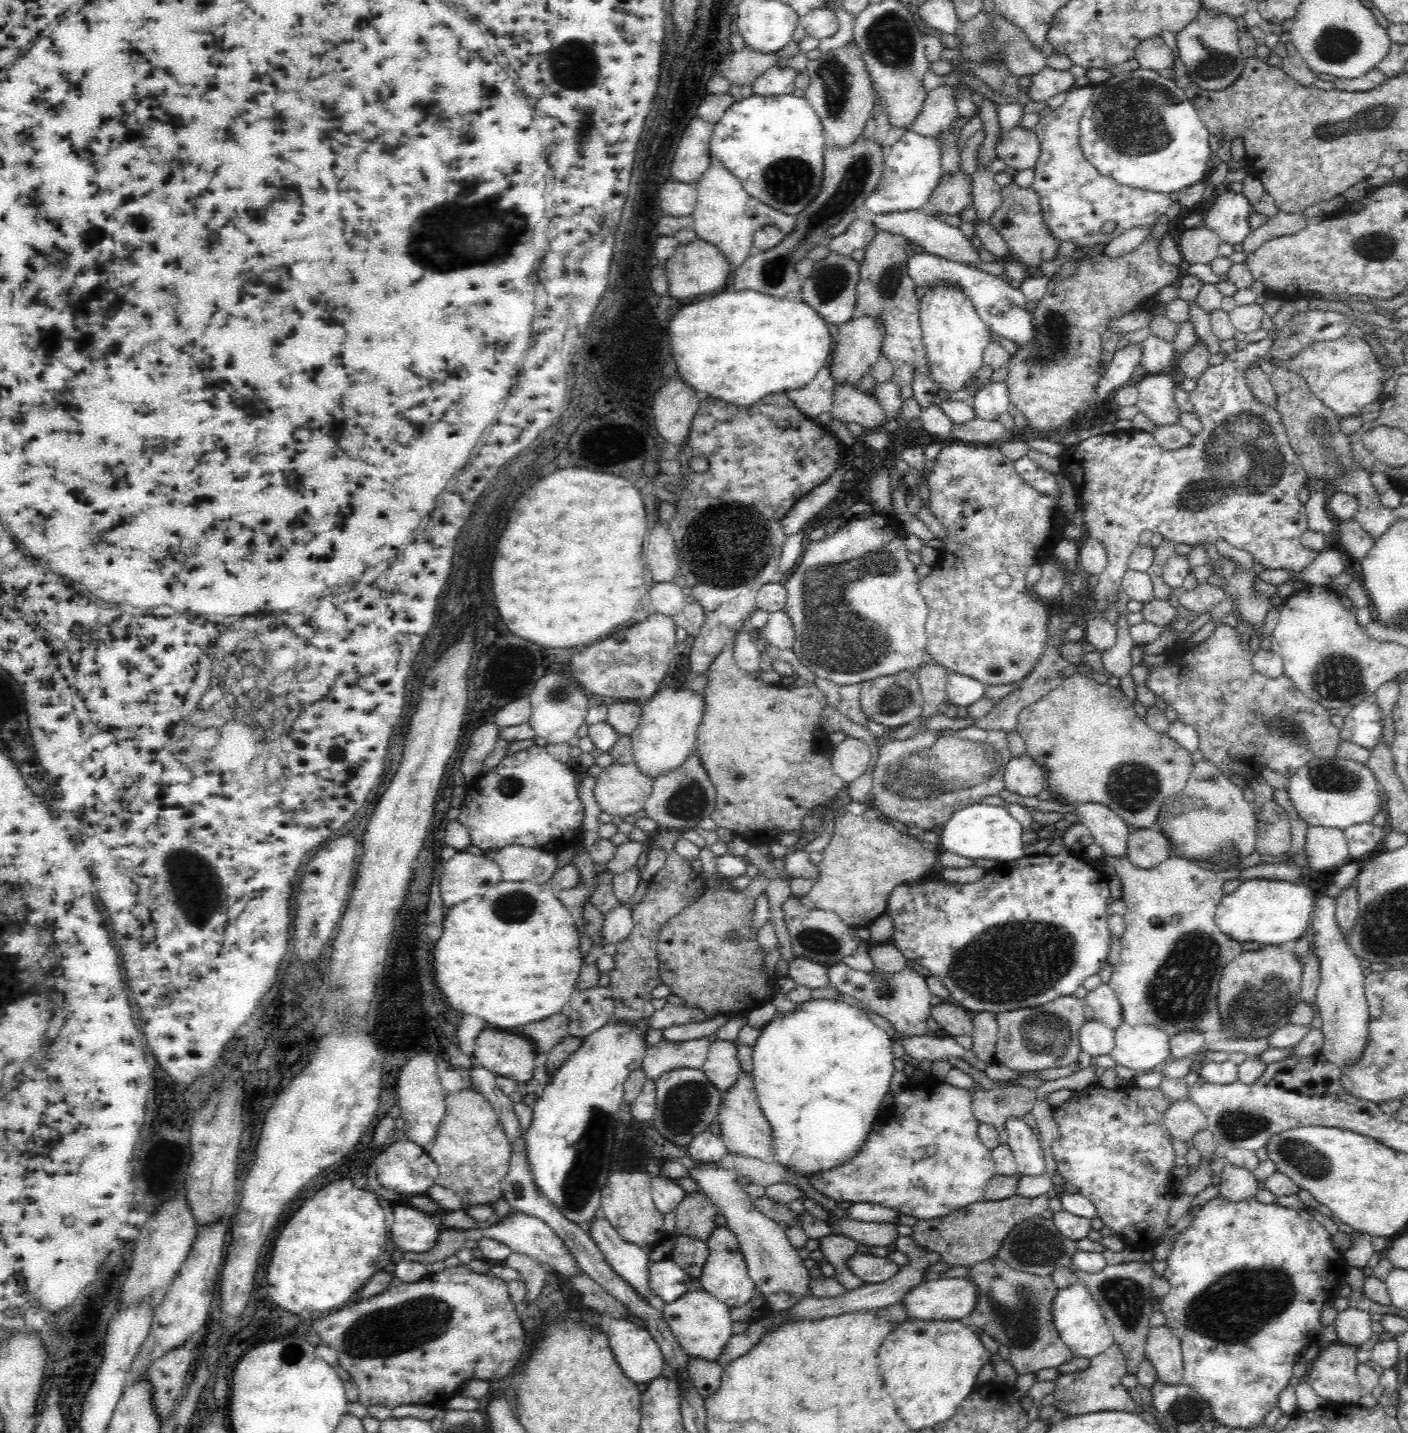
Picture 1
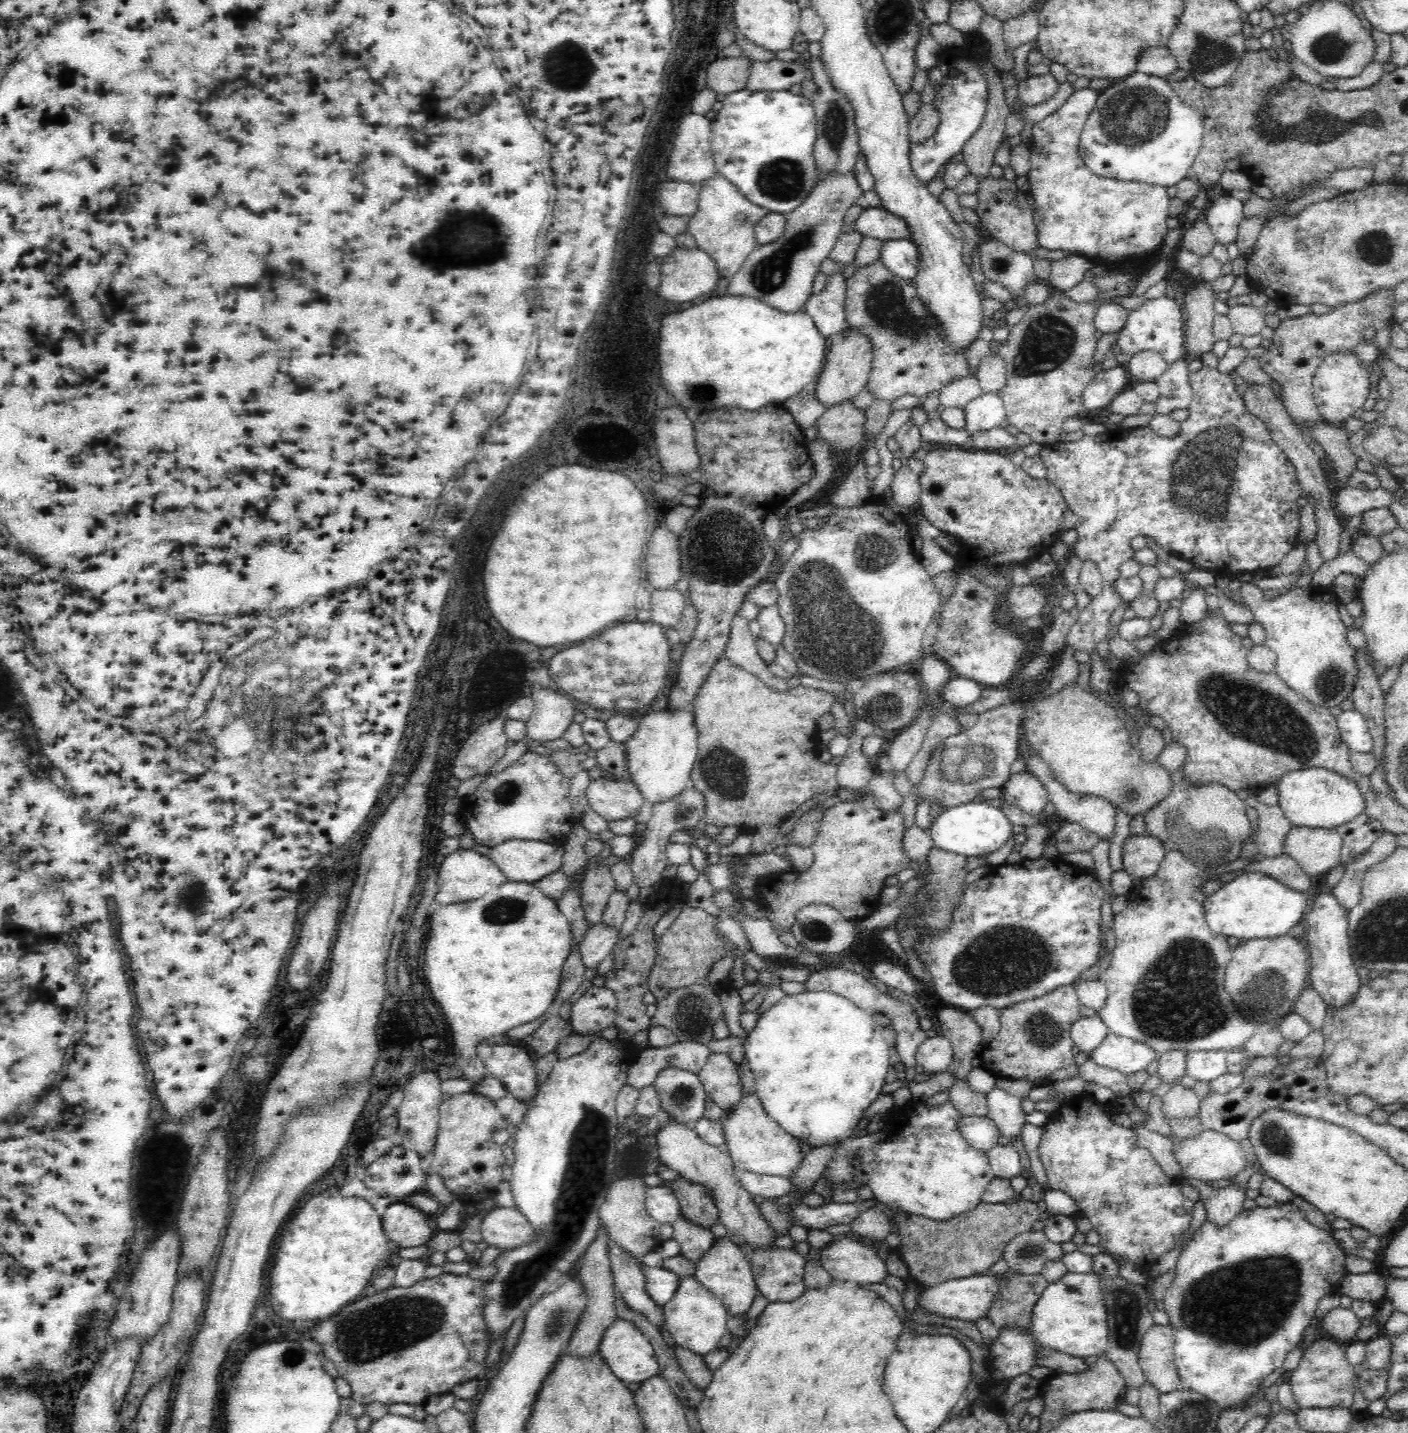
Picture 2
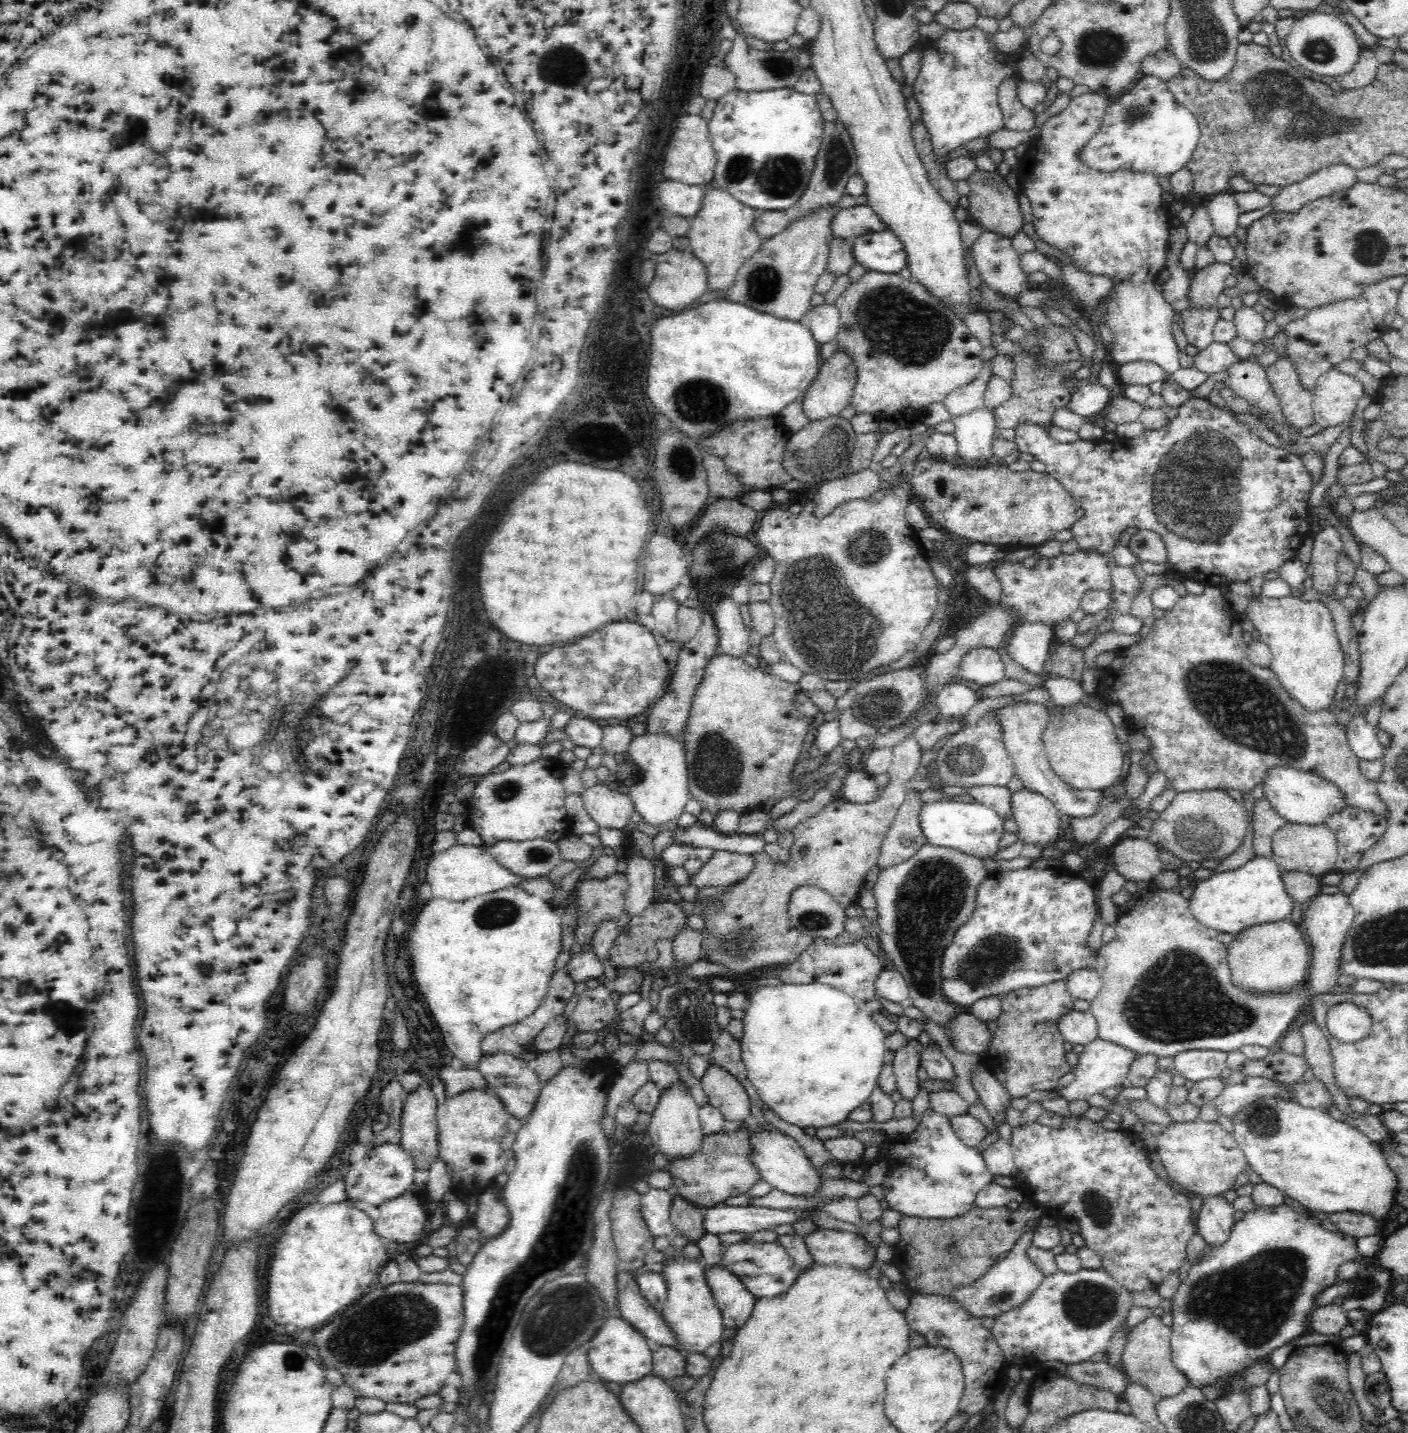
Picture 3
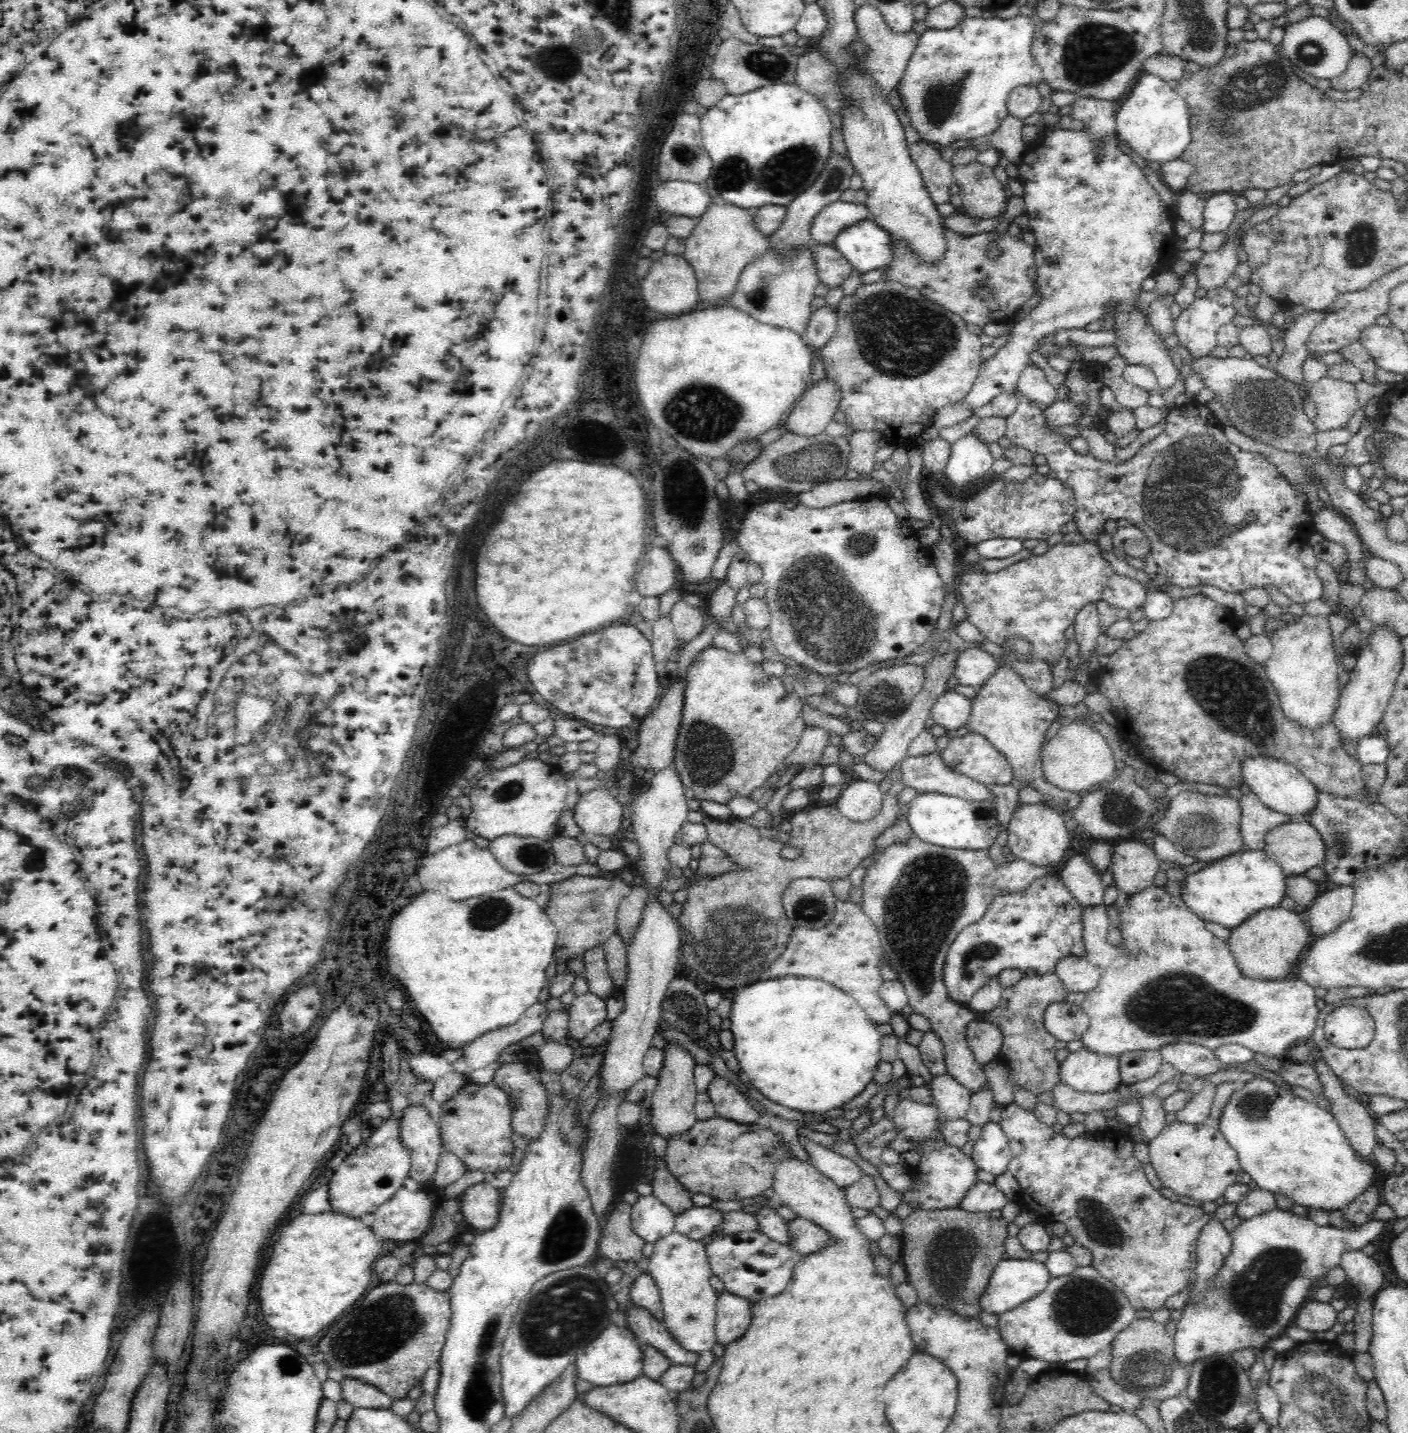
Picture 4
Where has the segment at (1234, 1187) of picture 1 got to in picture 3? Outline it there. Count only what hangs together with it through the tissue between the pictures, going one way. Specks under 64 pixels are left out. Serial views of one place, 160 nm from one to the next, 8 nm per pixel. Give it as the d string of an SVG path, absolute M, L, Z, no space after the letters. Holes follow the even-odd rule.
M1208 1196L1203 1198L1204 1205L1197 1216L1197 1232L1206 1246L1217 1247L1224 1244L1234 1224L1233 1204L1226 1202L1224 1196Z

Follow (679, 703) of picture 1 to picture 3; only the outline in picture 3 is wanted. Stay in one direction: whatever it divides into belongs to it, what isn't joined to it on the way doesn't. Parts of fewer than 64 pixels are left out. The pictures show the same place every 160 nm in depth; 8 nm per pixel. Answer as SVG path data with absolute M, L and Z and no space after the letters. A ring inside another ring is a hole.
M664 734L636 736L630 743L625 759L639 766L644 772L641 781L631 786L627 793L632 800L634 812L641 816L642 822L655 827L665 826L669 822L677 824L691 796L681 737L677 740Z

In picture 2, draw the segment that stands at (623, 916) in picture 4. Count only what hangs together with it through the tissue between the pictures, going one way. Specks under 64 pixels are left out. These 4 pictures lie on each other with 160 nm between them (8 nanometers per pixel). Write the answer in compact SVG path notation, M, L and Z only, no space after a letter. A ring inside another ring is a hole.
M691 779L687 780L686 788L673 799L664 801L653 806L651 819L647 822L646 829L643 830L642 841L638 847L630 854L630 871L632 871L633 882L638 887L652 886L656 882L661 882L662 870L669 864L666 858L666 847L670 842L672 832L676 830L692 828L696 826L698 820L704 816L704 795L696 791Z

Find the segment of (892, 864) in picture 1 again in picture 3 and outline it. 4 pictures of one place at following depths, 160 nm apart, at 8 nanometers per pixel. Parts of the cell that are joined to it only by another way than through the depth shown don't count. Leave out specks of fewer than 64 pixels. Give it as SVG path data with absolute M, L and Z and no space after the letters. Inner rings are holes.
M907 737L900 744L892 747L893 749L893 759L888 769L888 784L883 788L883 792L880 796L876 797L872 802L866 804L854 804L850 801L844 801L842 798L835 798L832 802L826 804L826 806L822 807L814 816L799 822L793 828L793 834L795 839L793 840L793 844L786 849L788 854L788 858L784 861L779 861L773 859L766 853L764 850L760 850L760 852L754 852L752 855L752 859L754 859L754 866L752 866L752 870L750 870L750 874L746 876L746 878L742 878L742 880L738 880L738 882L734 882L734 884L728 884L728 886L723 886L723 890L721 894L716 894L712 896L704 896L700 900L700 916L702 916L704 920L704 931L701 933L703 937L703 942L701 944L701 958L700 960L706 961L707 963L717 963L718 965L723 965L728 968L730 972L726 973L725 978L736 979L740 978L745 979L749 972L754 970L769 970L774 968L774 966L782 966L786 963L792 963L799 958L799 955L810 946L810 939L806 939L804 935L801 935L796 928L793 928L793 925L790 924L790 920L788 918L788 896L790 896L790 892L794 890L794 888L798 888L800 884L809 884L810 886L819 886L823 888L826 892L829 892L832 895L832 898L839 902L843 907L848 906L850 902L856 900L857 892L860 890L860 886L862 885L863 877L874 866L877 864L878 857L881 853L881 844L884 836L886 836L886 832L888 832L888 828L892 826L892 822L894 822L896 813L898 809L902 806L906 796L906 782L913 780L917 774L918 767L920 766L920 757L923 753L920 751L920 745L916 743L916 739L913 737ZM804 846L808 846L808 854L806 856L800 855L800 848L804 848Z

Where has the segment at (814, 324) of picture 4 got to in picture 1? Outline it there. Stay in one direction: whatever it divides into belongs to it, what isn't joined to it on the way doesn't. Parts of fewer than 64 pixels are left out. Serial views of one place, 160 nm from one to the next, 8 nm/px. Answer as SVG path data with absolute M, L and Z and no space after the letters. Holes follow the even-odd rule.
M829 251L824 260L814 264L814 271L807 280L803 280L799 298L812 307L826 324L841 325L854 318L856 306L856 284L858 284L859 264L850 255Z

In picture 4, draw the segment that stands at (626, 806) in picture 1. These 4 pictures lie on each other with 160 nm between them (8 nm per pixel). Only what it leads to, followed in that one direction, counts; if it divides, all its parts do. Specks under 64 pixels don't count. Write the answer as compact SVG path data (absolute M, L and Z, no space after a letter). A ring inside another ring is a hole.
M603 787L580 794L573 808L573 818L587 837L591 835L610 837L620 828L623 819L622 805Z

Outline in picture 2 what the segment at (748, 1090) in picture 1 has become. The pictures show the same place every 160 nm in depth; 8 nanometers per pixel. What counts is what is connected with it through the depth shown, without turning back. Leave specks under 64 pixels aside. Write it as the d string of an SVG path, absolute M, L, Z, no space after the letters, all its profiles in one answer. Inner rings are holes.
M757 1093L743 1094L738 1104L725 1116L723 1127L724 1149L739 1172L750 1171L791 1180L800 1168L803 1156L798 1139L770 1118Z

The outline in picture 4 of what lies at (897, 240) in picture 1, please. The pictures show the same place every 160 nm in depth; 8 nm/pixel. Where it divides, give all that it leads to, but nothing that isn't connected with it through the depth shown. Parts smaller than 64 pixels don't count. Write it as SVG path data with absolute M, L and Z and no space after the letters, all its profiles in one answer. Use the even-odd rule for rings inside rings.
M878 280L860 284L852 296L841 298L837 306L836 332L820 348L815 360L823 364L824 379L834 381L842 393L838 409L846 414L845 425L849 432L876 431L888 445L907 451L905 445L929 428L937 410L962 401L968 394L982 366L982 347L979 335L966 329L962 317L926 299L916 288Z

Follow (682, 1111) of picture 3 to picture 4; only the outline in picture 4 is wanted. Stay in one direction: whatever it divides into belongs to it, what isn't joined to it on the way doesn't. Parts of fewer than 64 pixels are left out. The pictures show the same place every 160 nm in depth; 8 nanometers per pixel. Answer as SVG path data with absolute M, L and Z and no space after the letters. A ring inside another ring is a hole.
M668 1040L662 1048L664 1051L663 1068L657 1076L658 1082L652 1097L653 1129L665 1138L680 1134L688 1130L696 1122L694 1104L696 1102L697 1088L695 1087L694 1070L697 1066L691 1052L675 1041Z

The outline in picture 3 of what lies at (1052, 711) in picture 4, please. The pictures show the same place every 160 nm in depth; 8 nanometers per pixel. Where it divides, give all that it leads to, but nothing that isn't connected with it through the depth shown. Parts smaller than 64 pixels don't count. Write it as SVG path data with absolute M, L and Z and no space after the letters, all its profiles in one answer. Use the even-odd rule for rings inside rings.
M1013 701L1000 708L993 708L988 713L1000 723L1002 743L1010 755L1015 767L1015 774L1022 780L1024 788L1046 797L1052 801L1061 815L1078 817L1092 816L1098 810L1098 802L1105 796L1103 791L1074 788L1060 780L1052 771L1048 757L1044 752L1042 736L1049 723L1049 709L1047 705L1029 701Z

